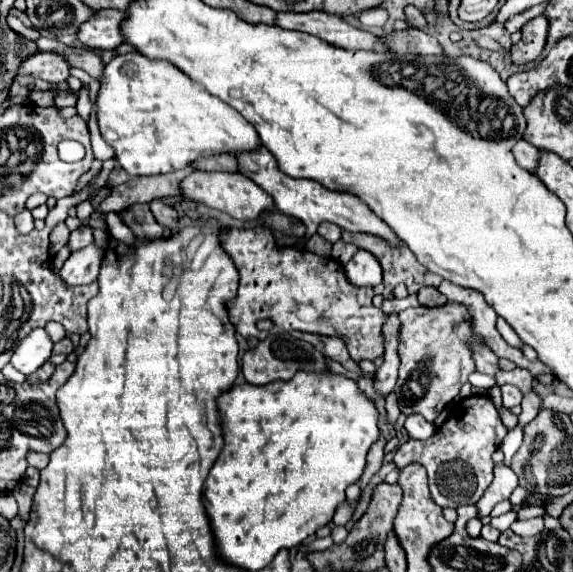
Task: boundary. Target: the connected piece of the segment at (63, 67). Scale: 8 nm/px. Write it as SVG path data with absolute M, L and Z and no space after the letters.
M35 53L25 59L19 67L19 75L31 75L35 79L45 79L53 85L59 85L69 79L69 61L61 53Z

